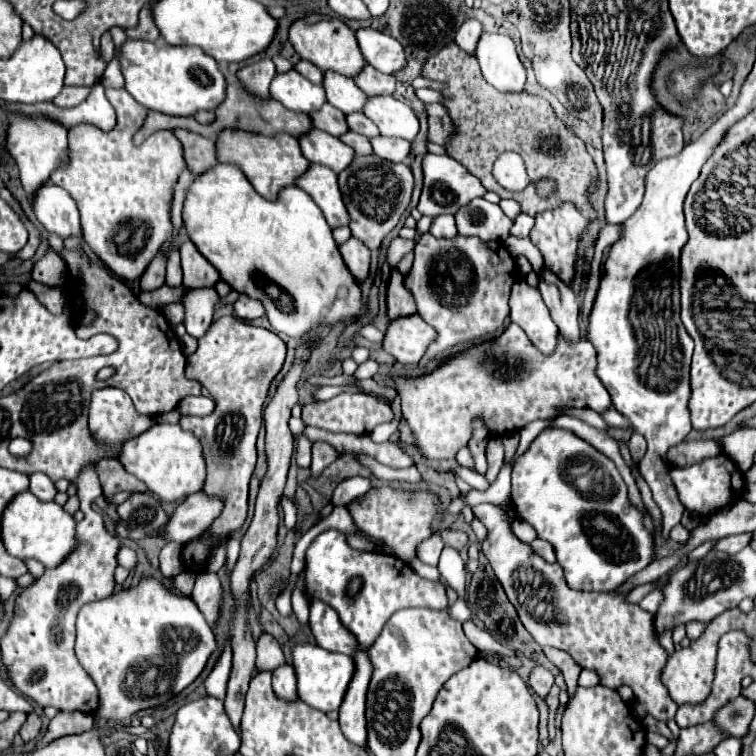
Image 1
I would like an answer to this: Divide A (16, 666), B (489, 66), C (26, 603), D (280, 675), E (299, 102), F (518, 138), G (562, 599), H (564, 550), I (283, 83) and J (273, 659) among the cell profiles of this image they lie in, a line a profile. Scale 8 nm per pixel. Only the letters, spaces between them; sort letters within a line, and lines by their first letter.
A C
B
D
E I
F
G
H
J

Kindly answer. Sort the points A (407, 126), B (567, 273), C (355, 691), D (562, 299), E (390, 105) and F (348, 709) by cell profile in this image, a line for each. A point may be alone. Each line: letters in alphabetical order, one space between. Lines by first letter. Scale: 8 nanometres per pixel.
A E
B
C F
D

